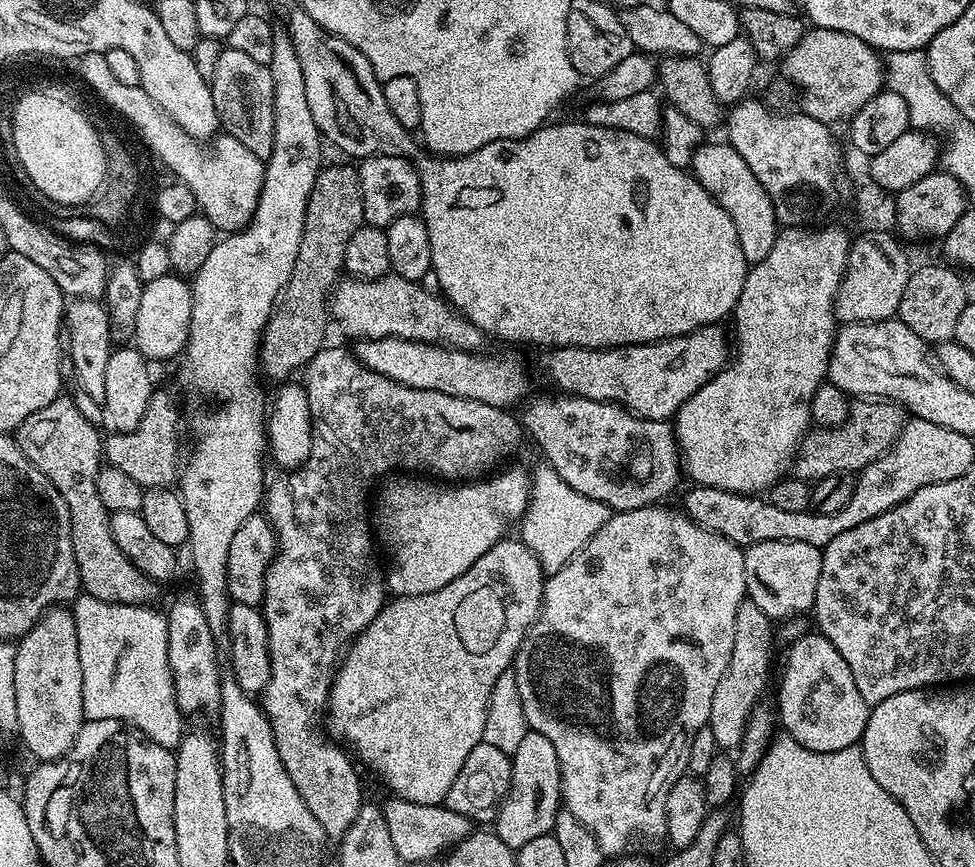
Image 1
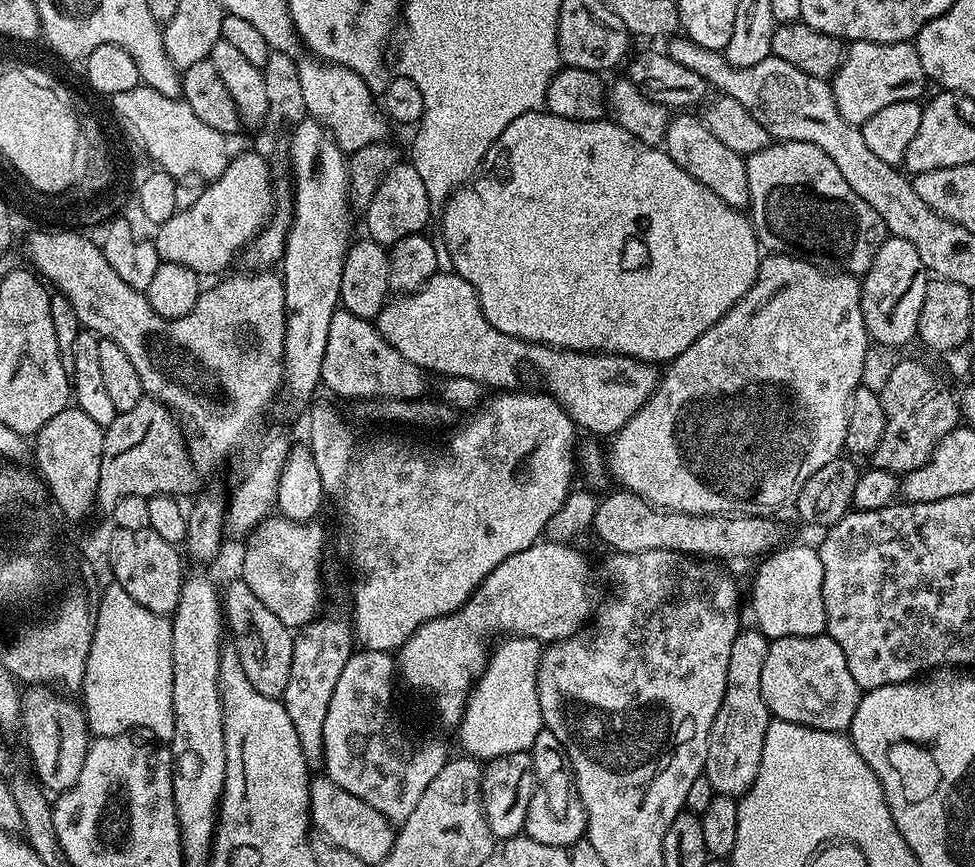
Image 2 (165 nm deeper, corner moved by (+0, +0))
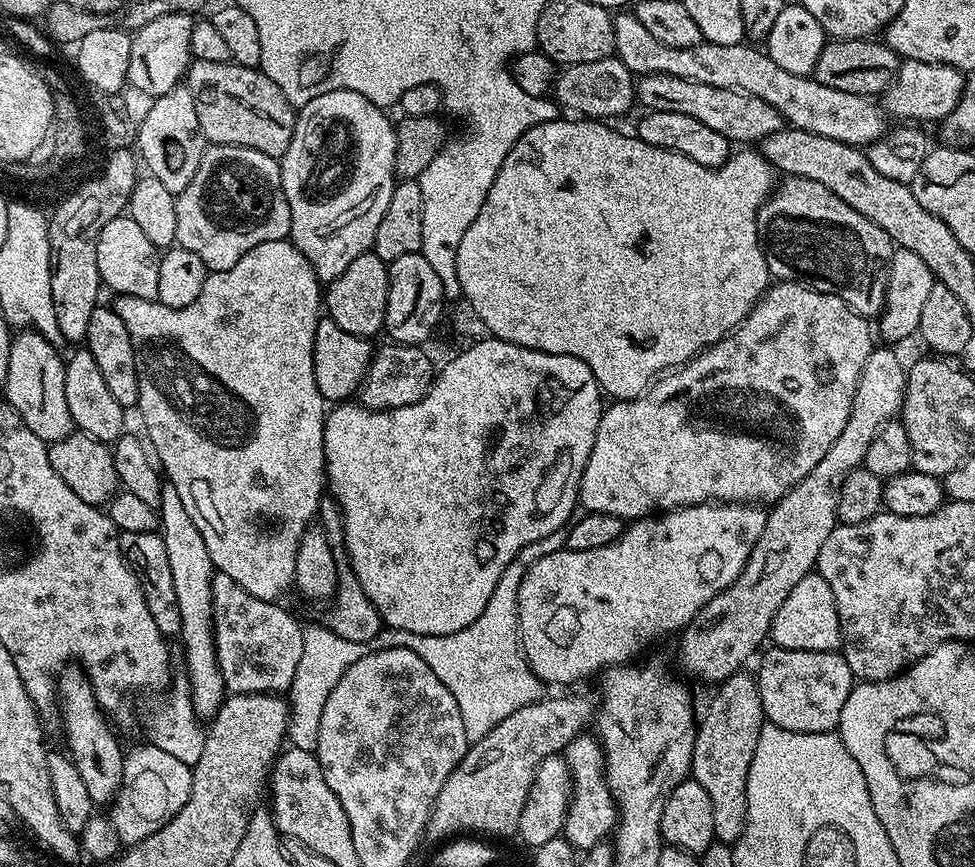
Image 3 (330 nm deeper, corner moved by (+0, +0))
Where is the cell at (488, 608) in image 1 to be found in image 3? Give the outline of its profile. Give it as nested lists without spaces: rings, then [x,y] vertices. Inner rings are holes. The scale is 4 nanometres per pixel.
[[[709,502],[706,504],[691,504],[689,508],[673,508],[667,512],[633,519],[629,523],[632,525],[629,528],[627,525],[623,529],[620,539],[606,546],[598,546],[598,550],[578,550],[577,552],[561,550],[538,558],[538,562],[529,566],[518,590],[520,642],[523,645],[522,651],[525,660],[528,661],[532,669],[538,670],[541,681],[548,686],[551,686],[551,684],[572,684],[575,680],[590,675],[591,672],[600,674],[609,666],[635,661],[637,659],[635,656],[647,644],[652,644],[655,640],[670,635],[671,632],[677,631],[676,633],[679,633],[687,628],[688,624],[715,595],[726,590],[735,582],[738,574],[742,574],[742,566],[746,566],[746,562],[750,558],[750,550],[758,542],[767,521],[765,509],[755,503]]]

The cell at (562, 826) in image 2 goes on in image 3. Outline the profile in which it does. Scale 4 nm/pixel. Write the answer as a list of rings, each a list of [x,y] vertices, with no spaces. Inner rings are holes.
[[[581,734],[565,746],[563,758],[572,779],[572,794],[568,802],[568,813],[564,819],[564,839],[577,850],[587,850],[596,844],[605,843],[615,833],[618,813],[616,803],[604,781],[604,751],[592,734]]]

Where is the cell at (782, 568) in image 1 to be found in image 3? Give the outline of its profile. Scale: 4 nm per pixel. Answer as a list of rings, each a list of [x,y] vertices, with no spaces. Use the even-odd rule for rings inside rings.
[[[809,572],[798,586],[794,586],[774,614],[770,640],[775,647],[790,650],[818,650],[819,652],[835,652],[841,647],[840,623],[838,610],[834,602],[834,594],[819,572]]]

